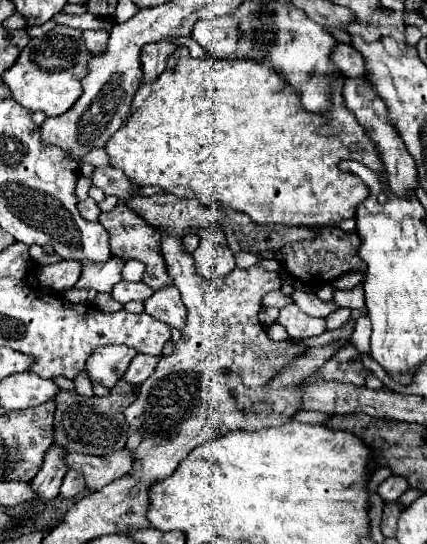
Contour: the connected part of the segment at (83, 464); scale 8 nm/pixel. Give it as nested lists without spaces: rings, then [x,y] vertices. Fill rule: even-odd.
[[[126,449],[114,451],[110,455],[102,455],[102,457],[68,453],[65,461],[69,468],[84,473],[86,489],[90,489],[90,491],[102,489],[104,485],[126,475],[132,467],[132,457],[130,457],[130,453],[126,453]]]

